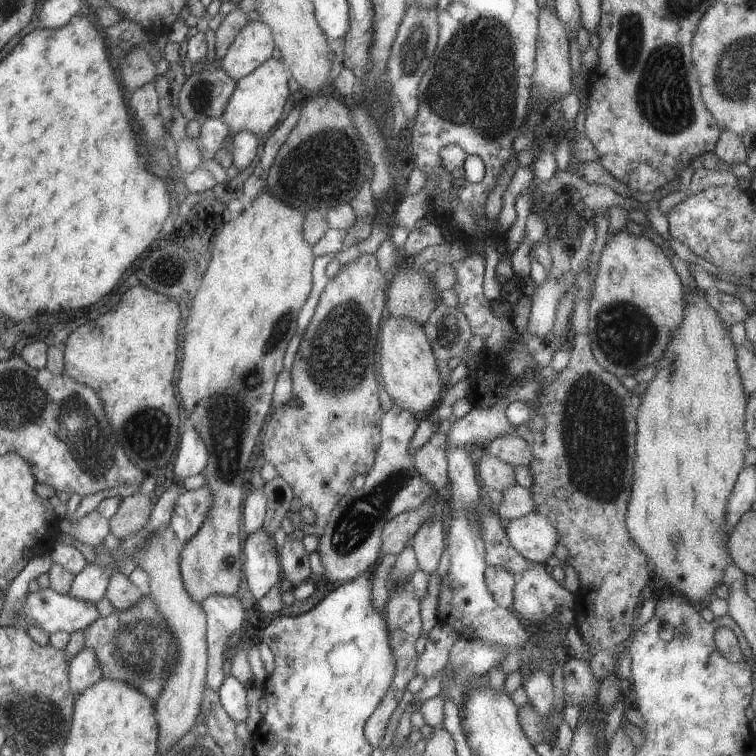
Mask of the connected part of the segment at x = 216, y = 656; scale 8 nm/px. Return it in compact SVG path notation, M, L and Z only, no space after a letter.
M212 595L202 606L207 614L207 685L218 691L224 680L221 665L225 645L233 633L244 630L246 610L237 596Z

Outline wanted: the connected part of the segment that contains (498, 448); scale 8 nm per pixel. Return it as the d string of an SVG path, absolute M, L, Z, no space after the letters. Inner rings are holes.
M516 433L500 435L492 442L483 444L486 452L496 458L501 458L505 463L517 466L529 466L533 457L530 445Z

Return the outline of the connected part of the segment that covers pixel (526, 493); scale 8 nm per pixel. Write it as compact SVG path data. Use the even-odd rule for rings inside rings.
M518 483L507 488L495 509L502 520L502 524L525 514L532 513L535 508L532 490Z

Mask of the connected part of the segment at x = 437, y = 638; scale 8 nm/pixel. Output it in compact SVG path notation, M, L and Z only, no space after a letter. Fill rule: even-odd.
M438 627L428 632L423 654L417 660L417 674L424 674L425 681L448 664L451 646L461 637L454 630Z

